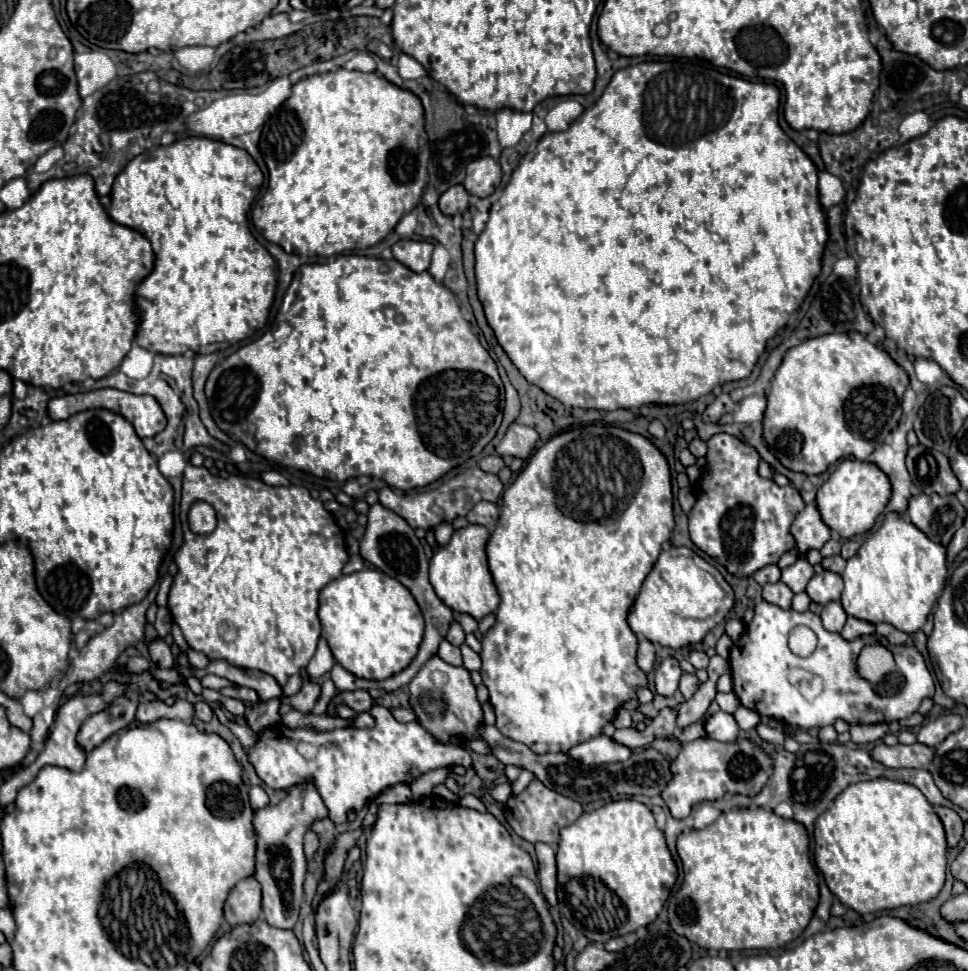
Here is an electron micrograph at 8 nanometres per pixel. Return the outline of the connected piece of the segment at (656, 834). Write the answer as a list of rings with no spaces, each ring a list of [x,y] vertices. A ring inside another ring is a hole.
[[[636,800],[610,802],[594,812],[582,814],[574,824],[560,832],[556,852],[558,860],[558,904],[560,914],[566,916],[590,942],[604,944],[614,936],[624,936],[640,926],[656,920],[672,886],[678,880],[678,866],[666,846],[662,830],[658,830],[650,808]],[[614,894],[620,904],[614,906]]]

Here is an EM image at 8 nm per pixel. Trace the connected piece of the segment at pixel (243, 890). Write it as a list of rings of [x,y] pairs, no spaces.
[[[254,878],[240,880],[228,894],[224,902],[224,920],[230,926],[252,924],[262,912],[262,888]]]

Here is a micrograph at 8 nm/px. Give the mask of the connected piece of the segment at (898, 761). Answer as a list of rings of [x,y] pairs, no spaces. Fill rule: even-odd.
[[[920,742],[910,746],[880,744],[870,752],[870,756],[888,768],[928,768],[934,758],[934,748]]]

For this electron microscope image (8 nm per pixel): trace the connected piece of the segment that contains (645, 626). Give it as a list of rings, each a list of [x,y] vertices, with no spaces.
[[[672,546],[660,552],[652,572],[630,608],[628,624],[634,634],[644,634],[650,642],[668,648],[684,648],[702,642],[708,630],[726,618],[734,606],[734,592],[724,576],[702,556],[686,546]]]

